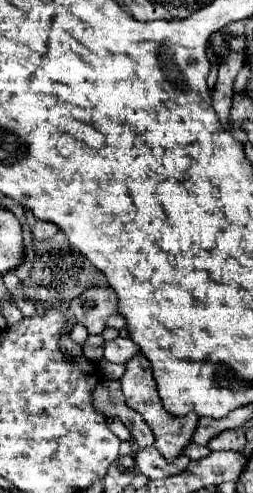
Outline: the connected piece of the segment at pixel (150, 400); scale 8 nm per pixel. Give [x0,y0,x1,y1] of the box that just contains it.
[120,353,198,461]

